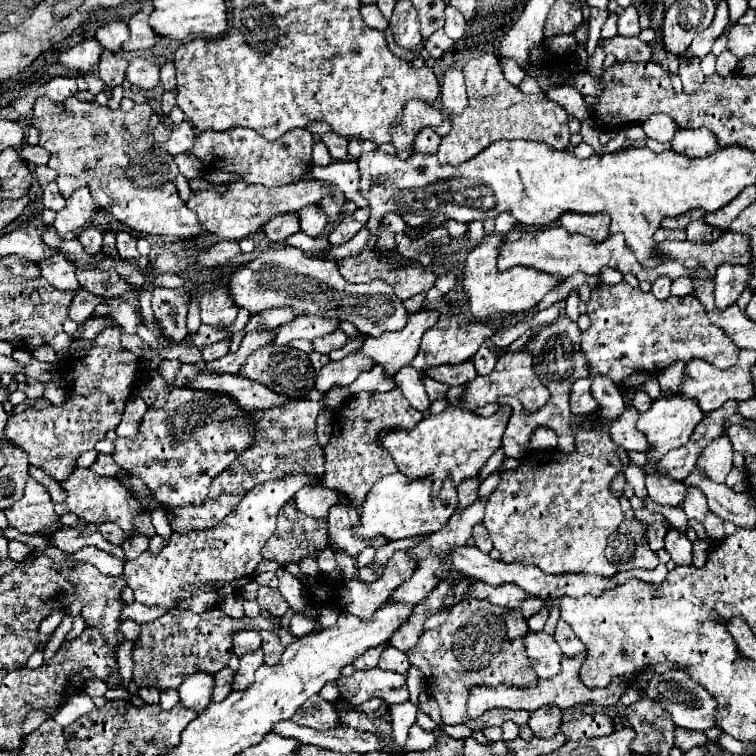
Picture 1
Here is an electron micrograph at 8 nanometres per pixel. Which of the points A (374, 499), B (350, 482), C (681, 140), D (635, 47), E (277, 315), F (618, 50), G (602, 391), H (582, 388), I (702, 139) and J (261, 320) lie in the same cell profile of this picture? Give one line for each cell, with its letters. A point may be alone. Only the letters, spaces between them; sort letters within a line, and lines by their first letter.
A
B
C I
D F
E J
G
H

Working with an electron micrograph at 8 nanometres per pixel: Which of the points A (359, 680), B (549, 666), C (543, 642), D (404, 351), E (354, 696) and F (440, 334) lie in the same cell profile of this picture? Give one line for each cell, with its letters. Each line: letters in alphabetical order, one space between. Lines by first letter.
A E
B C
D
F

